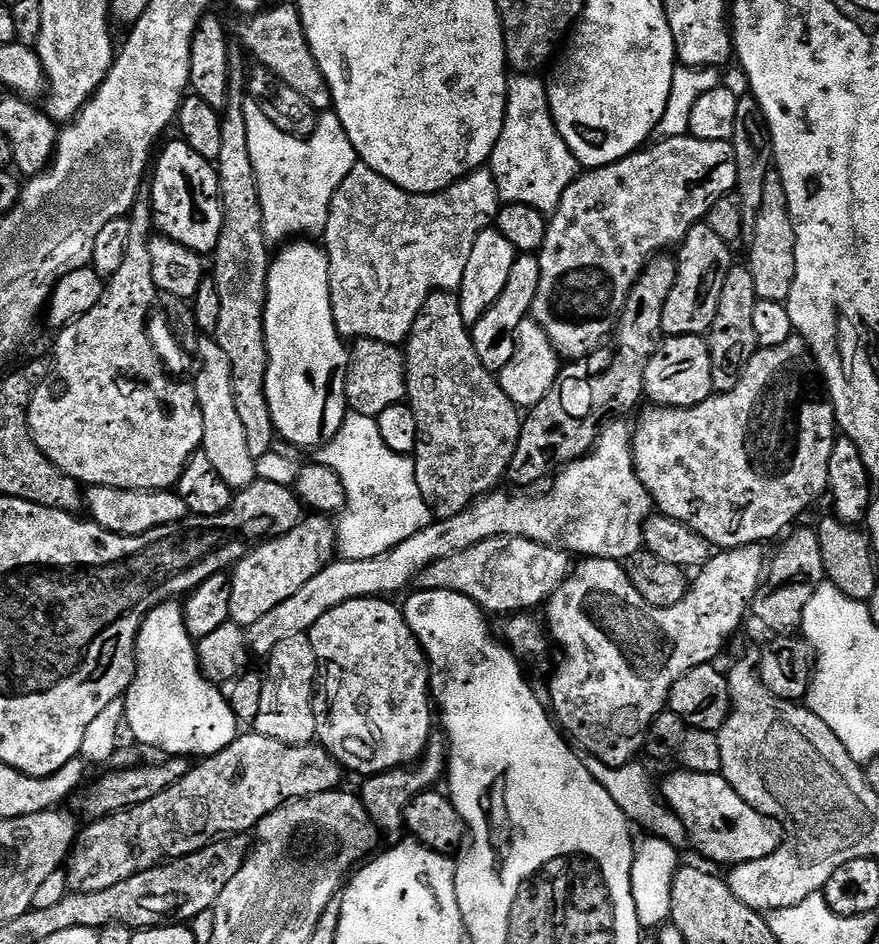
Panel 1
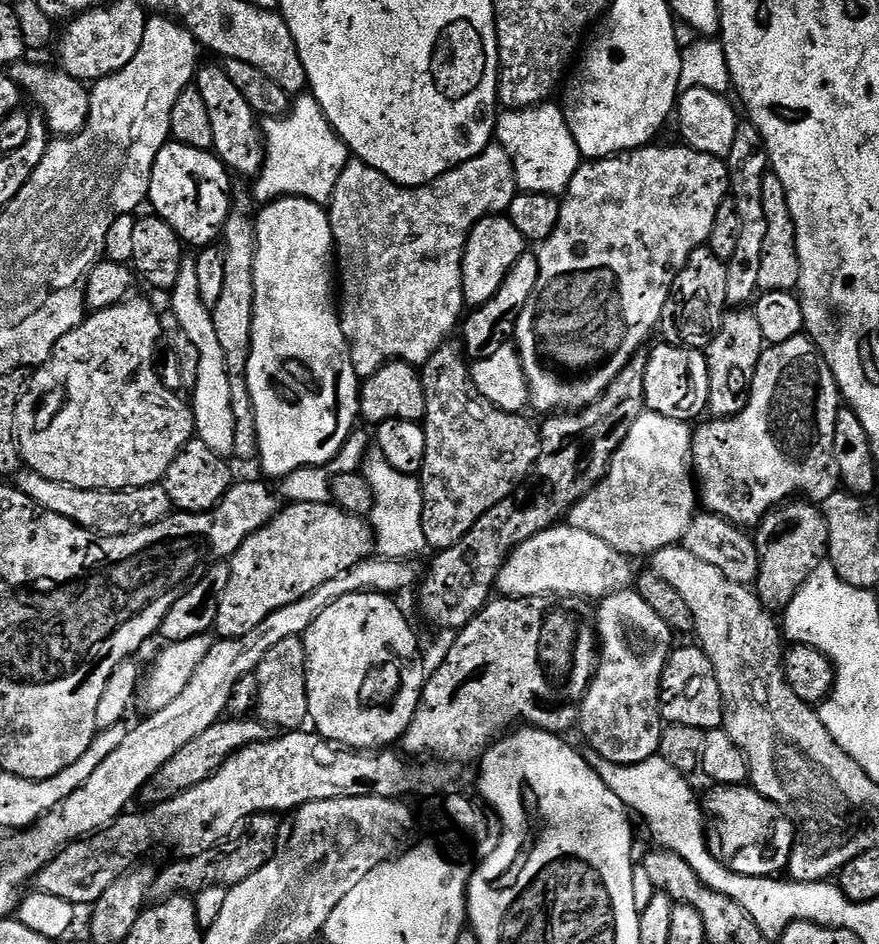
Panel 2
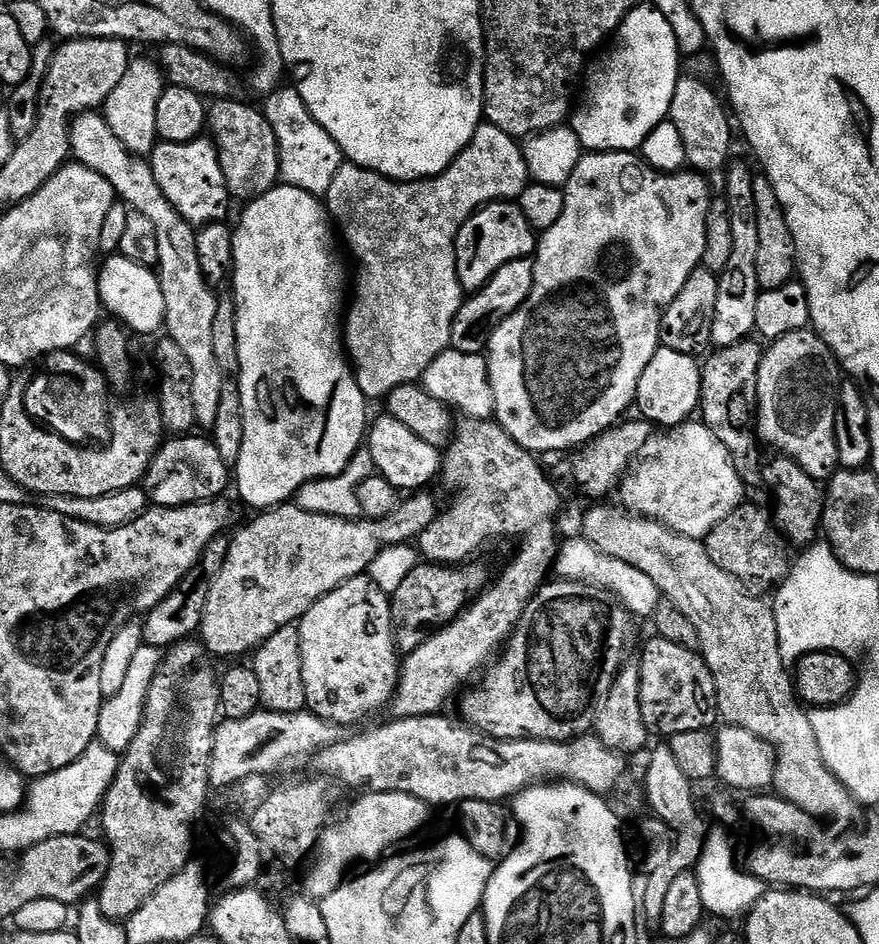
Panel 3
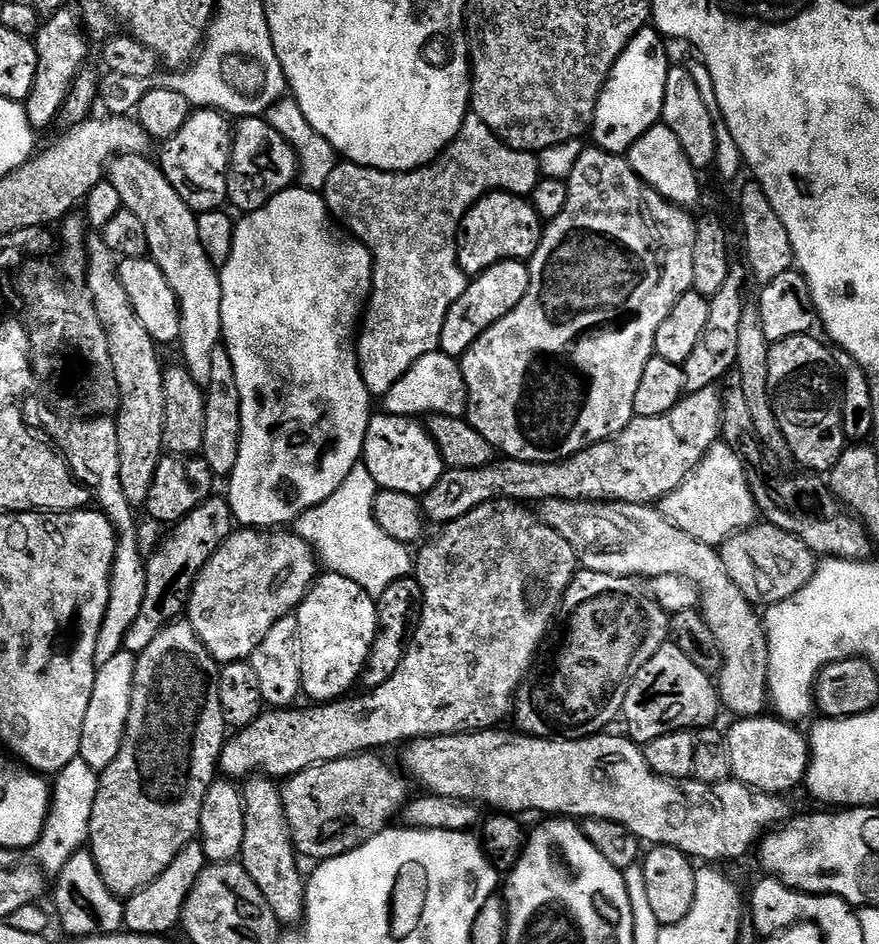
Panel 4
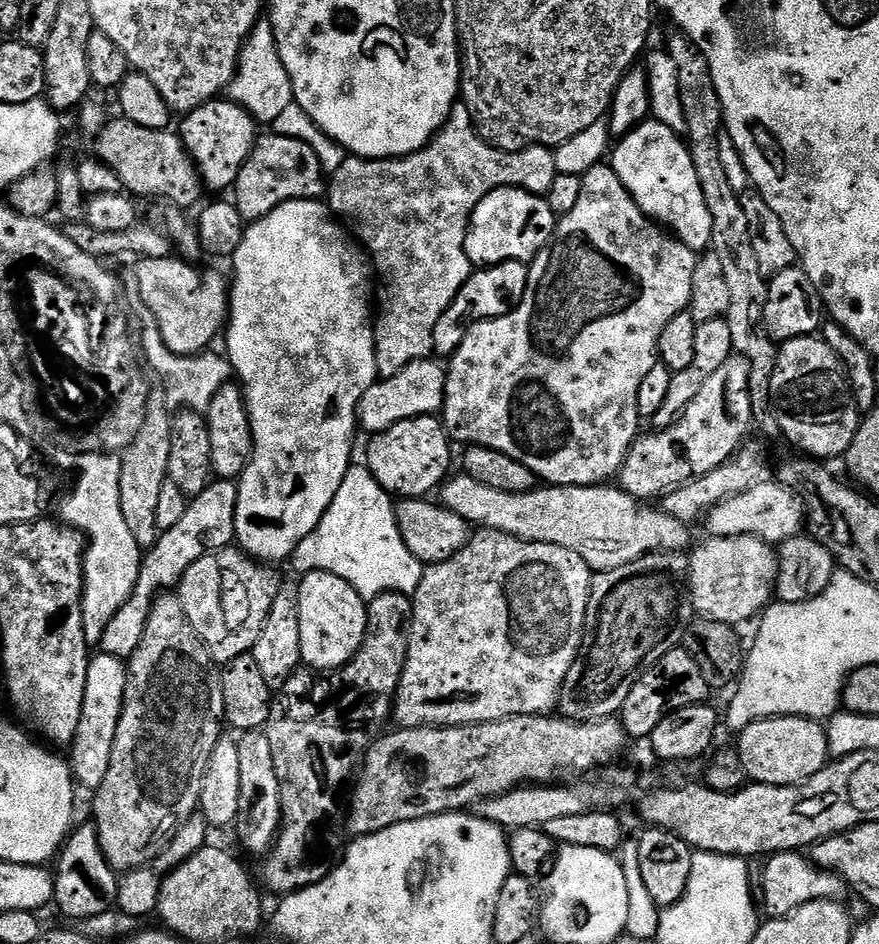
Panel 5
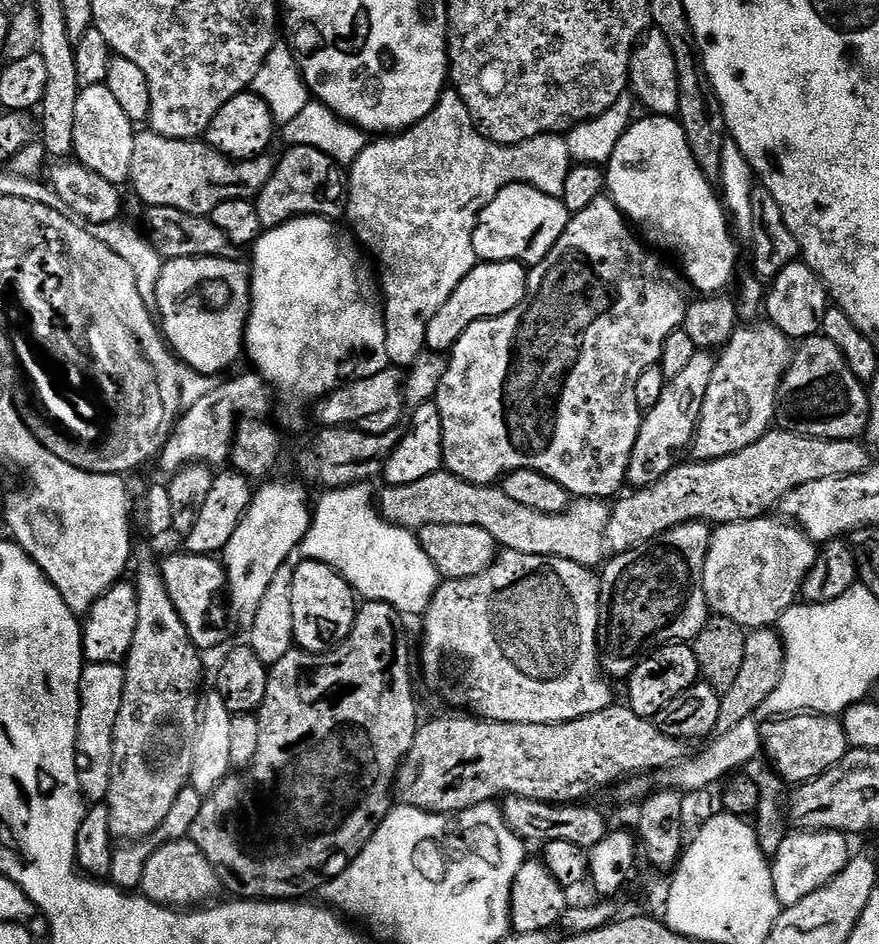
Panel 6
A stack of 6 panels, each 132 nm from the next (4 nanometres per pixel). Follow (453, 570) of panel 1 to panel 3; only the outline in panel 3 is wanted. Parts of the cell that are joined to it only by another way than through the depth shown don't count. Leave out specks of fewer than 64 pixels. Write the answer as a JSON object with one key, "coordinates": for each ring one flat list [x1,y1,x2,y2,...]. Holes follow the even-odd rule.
{"coordinates":[[583,538,568,540,565,544,563,541,557,547,554,572,561,580,573,580,579,584,589,584,606,590,611,596,616,596,620,600,620,605,636,618,655,617,656,610,662,603,662,594,658,586,647,574,642,574,638,566,630,566,629,563,610,558,608,554,602,554,589,540]]}

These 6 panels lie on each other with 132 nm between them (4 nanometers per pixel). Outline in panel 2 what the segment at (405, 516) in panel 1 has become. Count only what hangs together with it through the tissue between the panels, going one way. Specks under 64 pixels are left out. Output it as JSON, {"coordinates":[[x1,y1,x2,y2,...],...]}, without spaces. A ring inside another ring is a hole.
{"coordinates":[[378,450,369,451,364,457,362,475,370,482,374,494,370,527,374,533,375,551,386,560,416,558,412,556,428,548,424,533,424,495,419,479,402,470,394,470]]}

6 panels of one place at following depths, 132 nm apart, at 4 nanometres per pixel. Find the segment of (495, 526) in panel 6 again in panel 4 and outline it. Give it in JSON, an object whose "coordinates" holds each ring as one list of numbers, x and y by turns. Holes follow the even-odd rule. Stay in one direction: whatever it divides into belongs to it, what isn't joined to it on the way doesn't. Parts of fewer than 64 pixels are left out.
{"coordinates":[[546,500,539,505,538,515,544,523,554,529,576,552,577,561,587,571,598,574,614,574,615,576,638,576,651,578,662,574,674,574,686,578,693,584,702,599,698,605,704,613,706,626,714,630,714,638,718,638,718,646,722,650,724,665,718,673,718,691,721,705,733,712,733,717,765,715,769,707,768,698,768,635,764,632,761,613,730,582,730,574,726,574,726,566,722,566,719,551,706,542,698,542,690,538,674,522,670,522,659,507,647,504,618,504,615,502,593,502,591,500]]}

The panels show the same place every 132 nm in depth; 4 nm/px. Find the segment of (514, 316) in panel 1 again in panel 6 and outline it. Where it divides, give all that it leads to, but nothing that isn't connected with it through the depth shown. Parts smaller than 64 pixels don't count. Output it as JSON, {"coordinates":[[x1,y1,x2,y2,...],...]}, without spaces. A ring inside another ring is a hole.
{"coordinates":[[516,260,477,263,470,274,458,282,458,290,450,294,450,302,446,302,446,306,442,306,442,310,430,318,430,326,426,326,427,351,432,354,451,353,458,338,462,338,462,334,474,326,474,322,489,320,514,310,514,306,521,304,528,293,528,274,529,269]]}

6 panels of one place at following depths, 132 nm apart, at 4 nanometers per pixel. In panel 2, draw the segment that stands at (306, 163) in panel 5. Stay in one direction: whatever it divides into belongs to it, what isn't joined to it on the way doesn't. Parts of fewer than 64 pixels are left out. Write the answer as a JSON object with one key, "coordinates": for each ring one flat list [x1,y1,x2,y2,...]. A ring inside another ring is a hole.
{"coordinates":[[208,64,205,68,203,65,194,77,194,86,198,94,202,94,206,111,210,114,210,127,214,133,211,151,224,163,229,173,237,177,259,176,264,165,264,129,258,123,258,117,250,102,242,98,238,86,230,82,227,71,221,65,220,68,216,64]]}

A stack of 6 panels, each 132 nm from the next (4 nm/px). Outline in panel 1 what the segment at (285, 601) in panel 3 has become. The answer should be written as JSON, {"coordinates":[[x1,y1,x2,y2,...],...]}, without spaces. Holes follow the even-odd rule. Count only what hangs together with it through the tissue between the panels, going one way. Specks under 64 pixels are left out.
{"coordinates":[[308,514,303,517,302,530,303,528,304,540,299,534,268,538,237,559,230,572,231,623,239,624,243,629,249,628,258,618,265,617,273,610,274,606,293,597,333,559,334,549,337,547,333,521,324,514]]}

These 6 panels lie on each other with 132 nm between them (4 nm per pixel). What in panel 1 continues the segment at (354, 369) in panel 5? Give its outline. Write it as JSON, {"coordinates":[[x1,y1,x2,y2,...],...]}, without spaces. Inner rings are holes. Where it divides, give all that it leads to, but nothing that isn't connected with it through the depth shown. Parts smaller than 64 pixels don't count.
{"coordinates":[[296,238,291,242,285,243,279,249,280,252,271,257,268,266,268,297,264,307,264,337,266,338,266,350,268,351,268,369,266,370,266,402,270,402,270,418,274,418,276,435,281,441,285,440,288,444,293,444,296,448,319,449,325,442,332,440,334,434,342,426,344,417,348,415,350,409,346,398,346,380,348,378,348,357,349,349,345,341,338,334,334,314,332,313,332,303,330,302,330,278,328,277,328,253,319,243,311,244,311,239]]}

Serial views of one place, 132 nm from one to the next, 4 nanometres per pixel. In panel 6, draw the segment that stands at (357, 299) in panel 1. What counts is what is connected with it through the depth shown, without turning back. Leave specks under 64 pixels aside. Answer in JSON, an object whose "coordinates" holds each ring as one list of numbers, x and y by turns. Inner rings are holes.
{"coordinates":[[446,90,441,96,438,106,422,118,422,122,415,124,413,128,405,128,403,132,385,135,383,138,376,138,369,142,358,154,358,158,350,166,347,173,348,178,348,203,346,205,346,220,352,223,351,231,355,239,370,253,371,259,378,265,378,284,382,289,382,307,384,309,384,321,386,322,386,354,389,365,411,366,416,363,416,359,425,355,428,343,426,342,426,326,430,326,430,318,450,302,450,294,458,290,458,282,470,274,470,270,475,268,478,261,476,251,472,249,472,239,478,218,487,204,497,196,503,188,511,184,529,184,538,190,542,190,551,196,559,196,566,187,566,174,572,169,574,161,568,141,563,135,553,134,551,136,536,136,533,140,527,140,521,144,495,144,494,141,486,139,484,135,476,129,476,123,472,121,470,110,466,110,466,102,454,90]]}

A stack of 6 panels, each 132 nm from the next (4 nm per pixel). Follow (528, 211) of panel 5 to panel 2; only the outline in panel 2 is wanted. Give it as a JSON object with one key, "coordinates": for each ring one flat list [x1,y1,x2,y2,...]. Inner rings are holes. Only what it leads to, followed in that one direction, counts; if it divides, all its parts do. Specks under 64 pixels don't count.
{"coordinates":[[507,215,487,216,472,227,468,241,464,247,462,258,462,290,464,291,464,303,473,309,481,308,502,286,506,274,522,258,526,250,526,241,522,234,518,234,518,226,510,222]]}

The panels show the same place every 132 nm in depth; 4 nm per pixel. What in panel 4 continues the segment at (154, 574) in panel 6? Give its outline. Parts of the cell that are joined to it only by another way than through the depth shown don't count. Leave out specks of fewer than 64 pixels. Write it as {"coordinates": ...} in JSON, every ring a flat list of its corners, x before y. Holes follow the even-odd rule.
{"coordinates":[[104,280,100,284,100,292,91,295,94,310,97,311,108,339,110,361,114,364,114,372,118,378,120,387,120,407,115,413,114,419,118,430,119,449,119,477,121,479,122,491,126,496,126,501,133,506,147,505,150,494,150,482,154,482,154,470,158,470,160,457,165,455,164,443,162,442,162,426,166,422,166,390,164,389,164,369,165,365,160,364,158,345,153,340,151,334,144,329,142,322,138,322,138,314,130,300,124,300,126,286,112,284,112,280],[184,618,167,624,158,638,136,656,124,741,118,758,99,773,100,785,88,827,90,851,110,894,127,898,150,886,181,850,199,837,202,802,206,790,217,779,220,751,226,739,222,702,218,702,219,677,216,660,202,646,194,626]]}

